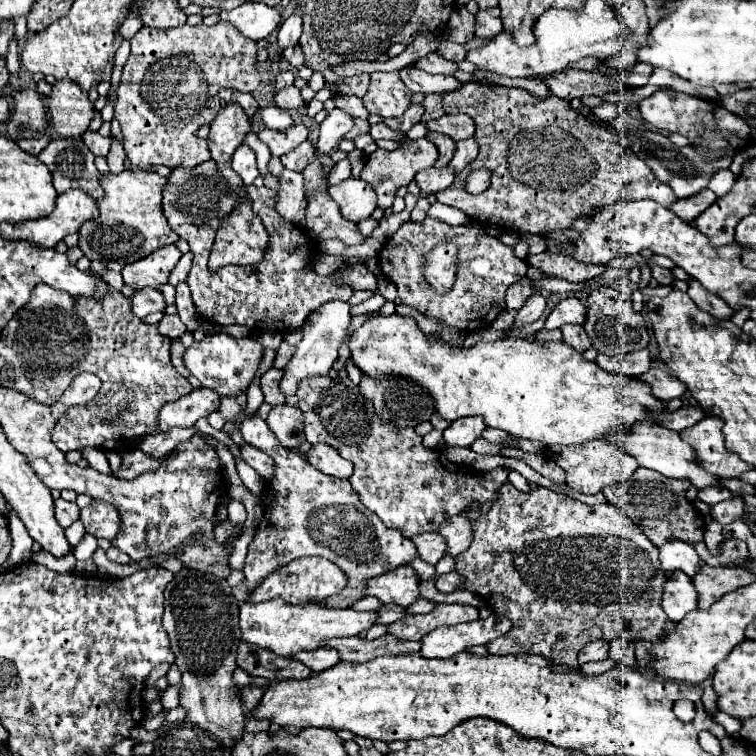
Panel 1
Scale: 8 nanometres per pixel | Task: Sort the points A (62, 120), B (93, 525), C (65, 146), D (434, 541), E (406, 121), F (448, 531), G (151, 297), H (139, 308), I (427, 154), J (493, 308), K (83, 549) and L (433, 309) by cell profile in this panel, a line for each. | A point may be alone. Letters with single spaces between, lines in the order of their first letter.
A
B
C
D
E
F
G H
I
J L
K

